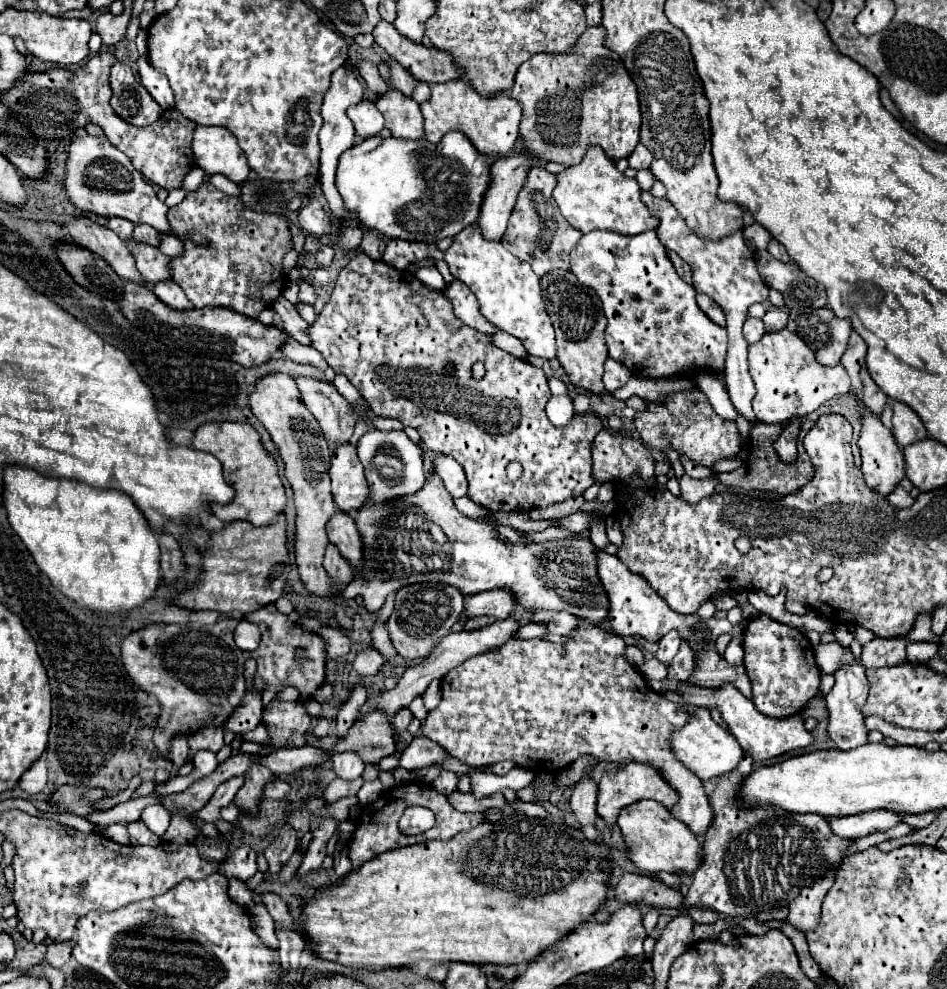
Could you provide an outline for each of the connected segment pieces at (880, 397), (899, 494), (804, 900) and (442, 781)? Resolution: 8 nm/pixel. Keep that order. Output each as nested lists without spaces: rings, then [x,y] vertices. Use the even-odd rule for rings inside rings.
[[[862,367],[860,377],[862,377],[862,381],[864,381],[864,403],[866,403],[866,407],[868,407],[872,413],[882,415],[884,405],[888,403],[886,393],[874,383],[874,379],[870,377],[870,373],[868,373],[866,367]]]
[[[898,489],[896,493],[890,493],[888,495],[888,501],[892,503],[892,505],[896,505],[896,507],[910,507],[912,503],[914,503],[914,499],[908,495],[908,491],[904,491],[904,489]]]
[[[828,873],[822,881],[816,881],[814,885],[802,889],[800,897],[794,899],[788,907],[788,923],[798,929],[800,933],[808,933],[814,931],[820,923],[820,905],[822,899],[826,895],[826,891],[830,889],[830,885],[834,883],[834,873]]]
[[[443,771],[431,785],[443,795],[449,796],[456,791],[456,781],[458,781],[458,777],[454,773]]]

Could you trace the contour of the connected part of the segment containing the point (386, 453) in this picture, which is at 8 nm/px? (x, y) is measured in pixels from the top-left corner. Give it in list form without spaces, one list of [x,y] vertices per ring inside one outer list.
[[[368,431],[358,439],[358,457],[366,469],[366,479],[374,501],[388,501],[388,497],[402,497],[416,493],[424,475],[424,449],[414,443],[404,431]]]

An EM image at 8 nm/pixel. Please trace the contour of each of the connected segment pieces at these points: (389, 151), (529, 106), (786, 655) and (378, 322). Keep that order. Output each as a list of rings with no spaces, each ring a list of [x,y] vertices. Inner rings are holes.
[[[450,131],[436,145],[426,139],[410,141],[410,139],[396,139],[396,137],[390,137],[390,139],[372,137],[372,139],[364,139],[358,145],[352,145],[346,153],[342,153],[338,171],[336,171],[336,189],[340,197],[344,199],[346,209],[356,215],[360,227],[374,229],[392,239],[436,243],[444,237],[454,237],[456,233],[460,233],[464,227],[472,225],[478,219],[482,193],[486,193],[486,181],[490,175],[488,165],[480,161],[488,161],[488,157],[480,155],[474,149],[474,145],[468,141],[468,137],[462,135],[460,131]],[[474,161],[478,163],[476,181],[472,181],[470,177],[470,167],[474,165]],[[430,189],[432,189],[432,201],[430,201],[432,207],[430,203],[424,203],[428,199],[426,191],[430,193]]]
[[[588,27],[574,51],[566,55],[534,55],[530,57],[516,73],[516,83],[512,87],[512,97],[522,105],[522,121],[520,121],[520,135],[522,147],[526,153],[542,159],[542,161],[556,161],[562,165],[576,165],[590,145],[598,145],[604,149],[606,157],[612,161],[630,157],[640,141],[640,101],[634,81],[630,79],[622,59],[618,53],[606,47],[606,29]]]
[[[758,613],[746,619],[744,629],[744,667],[752,681],[752,701],[760,713],[768,717],[788,717],[804,709],[804,705],[818,695],[820,669],[814,663],[814,649],[808,637],[788,625]]]
[[[360,253],[356,255],[354,259],[348,261],[348,265],[340,271],[338,275],[338,281],[336,281],[336,287],[332,291],[332,297],[330,301],[326,303],[326,307],[322,309],[322,313],[316,317],[314,325],[308,327],[308,337],[310,337],[310,345],[314,349],[318,349],[328,365],[336,371],[336,373],[342,373],[350,379],[352,385],[356,385],[360,389],[360,393],[364,393],[364,397],[368,399],[370,403],[370,409],[376,413],[376,415],[382,415],[382,417],[392,417],[392,419],[398,419],[402,421],[402,425],[410,425],[414,427],[420,437],[422,437],[422,443],[426,449],[430,451],[436,451],[436,453],[444,453],[444,455],[450,455],[454,457],[462,467],[464,467],[464,473],[468,477],[468,483],[470,483],[470,489],[468,489],[468,497],[472,501],[476,501],[478,505],[498,513],[498,511],[530,511],[534,507],[546,507],[546,505],[552,505],[552,503],[560,503],[560,501],[566,501],[570,497],[576,497],[576,495],[582,495],[590,485],[594,485],[594,477],[592,477],[592,441],[596,437],[596,433],[602,429],[602,419],[594,413],[584,413],[584,415],[574,415],[570,419],[570,423],[566,427],[554,427],[550,423],[550,419],[546,417],[546,403],[550,399],[550,387],[548,387],[548,377],[546,373],[540,369],[540,367],[534,367],[530,365],[528,361],[522,361],[518,357],[512,357],[508,355],[506,351],[502,351],[500,347],[496,347],[492,343],[492,335],[486,335],[486,333],[480,333],[468,325],[464,325],[456,315],[454,315],[454,309],[452,309],[452,301],[444,295],[444,291],[434,291],[430,287],[426,287],[420,279],[416,279],[412,273],[406,273],[406,271],[398,271],[394,269],[392,265],[384,263],[384,261],[372,261],[366,253]],[[452,361],[456,365],[456,375],[450,375],[444,371],[446,363]],[[476,361],[484,361],[484,367],[486,367],[486,375],[476,381],[472,379],[472,373],[470,373],[470,367],[476,363]],[[516,459],[522,463],[524,467],[524,475],[514,483],[506,477],[506,465]]]

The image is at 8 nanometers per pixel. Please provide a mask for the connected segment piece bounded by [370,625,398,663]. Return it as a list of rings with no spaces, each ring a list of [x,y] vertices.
[[[374,625],[372,631],[370,631],[370,635],[372,635],[372,643],[374,643],[374,647],[384,655],[386,663],[392,663],[392,661],[398,657],[398,653],[396,653],[396,649],[394,649],[390,637],[388,637],[386,627],[384,627],[384,625]]]

